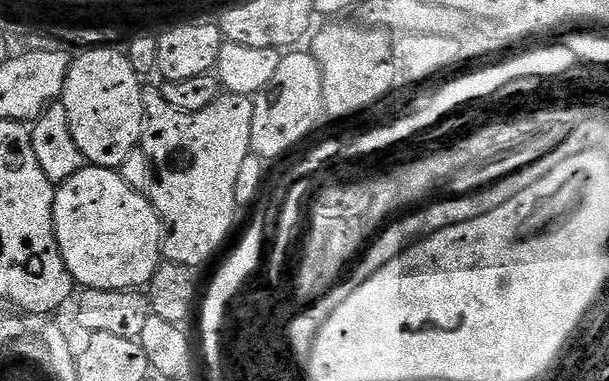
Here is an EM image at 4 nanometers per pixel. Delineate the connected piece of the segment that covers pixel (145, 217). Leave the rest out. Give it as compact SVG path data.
M88 165L56 189L54 227L62 259L73 282L84 289L135 289L147 286L162 263L162 226L151 200L127 185L115 169Z

